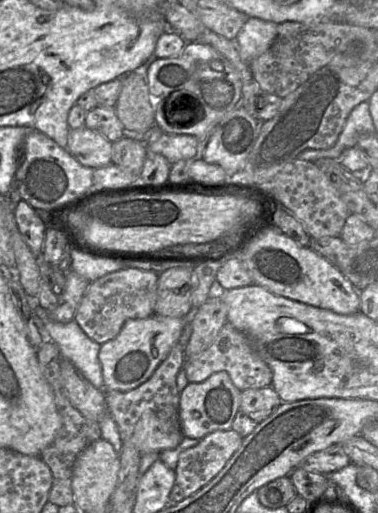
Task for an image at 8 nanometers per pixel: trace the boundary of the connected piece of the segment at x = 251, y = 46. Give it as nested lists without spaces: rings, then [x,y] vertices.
[[[249,17],[238,33],[235,43],[247,66],[273,44],[278,25],[275,22]]]

